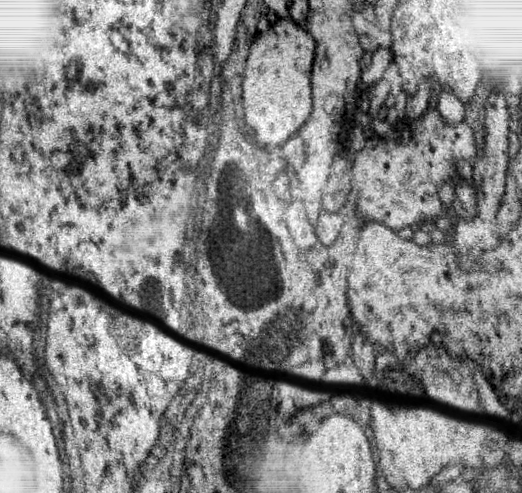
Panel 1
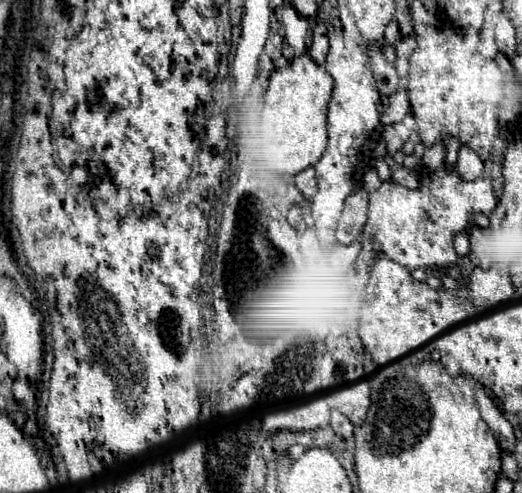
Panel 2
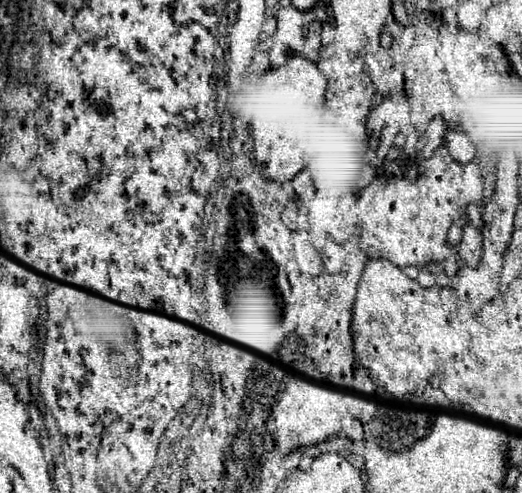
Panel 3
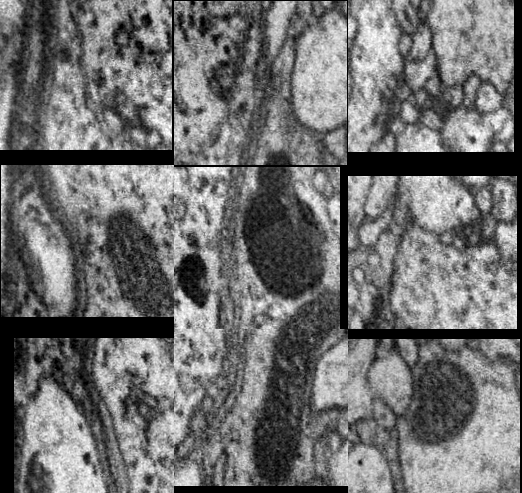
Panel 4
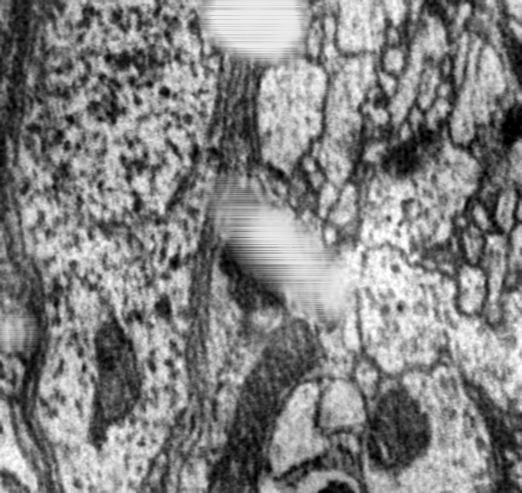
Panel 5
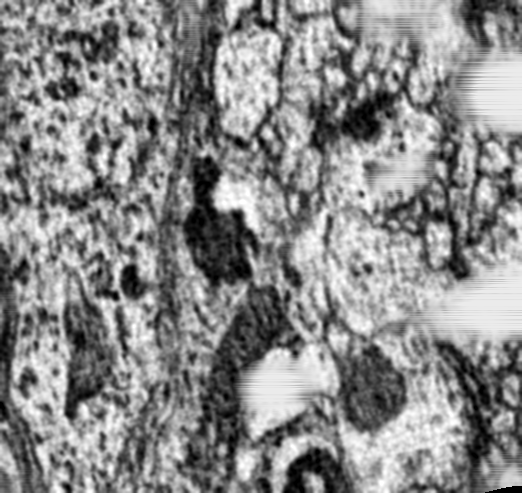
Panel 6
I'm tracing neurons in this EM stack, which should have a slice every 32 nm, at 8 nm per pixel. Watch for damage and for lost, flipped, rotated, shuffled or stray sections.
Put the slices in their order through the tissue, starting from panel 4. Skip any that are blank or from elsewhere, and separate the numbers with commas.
4, 2, 1, 3, 6, 5

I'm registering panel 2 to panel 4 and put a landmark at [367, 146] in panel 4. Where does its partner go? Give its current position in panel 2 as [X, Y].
[341, 200]

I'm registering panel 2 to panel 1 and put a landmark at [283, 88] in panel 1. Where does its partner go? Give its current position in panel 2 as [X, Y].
[299, 123]

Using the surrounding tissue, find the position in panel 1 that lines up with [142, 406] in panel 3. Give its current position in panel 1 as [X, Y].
[144, 381]

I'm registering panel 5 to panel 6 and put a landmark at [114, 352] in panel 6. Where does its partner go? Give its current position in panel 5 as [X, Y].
[144, 377]

